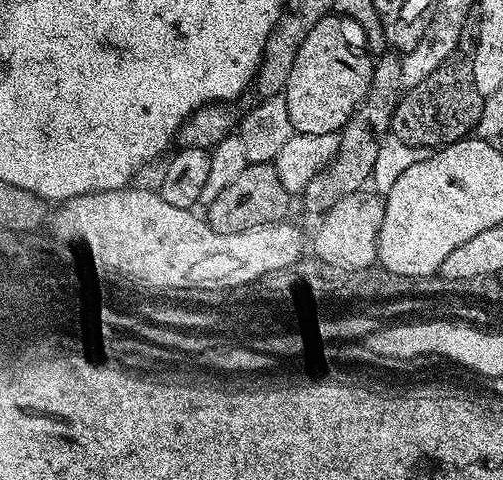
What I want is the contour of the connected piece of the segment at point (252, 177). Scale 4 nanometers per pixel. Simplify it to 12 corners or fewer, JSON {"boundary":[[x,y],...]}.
{"boundary":[[251,162],[205,207],[221,234],[281,222],[292,195]]}

